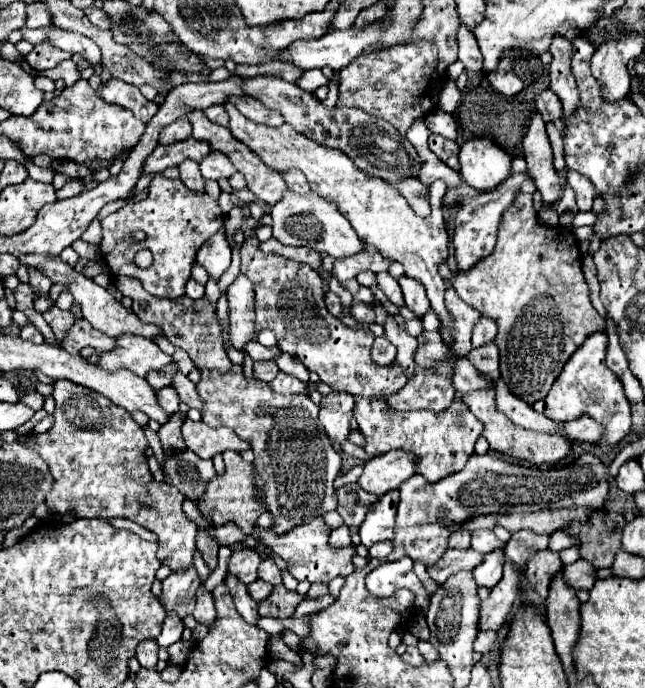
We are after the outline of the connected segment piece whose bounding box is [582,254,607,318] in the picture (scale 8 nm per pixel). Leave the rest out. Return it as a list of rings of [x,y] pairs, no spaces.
[[[588,254],[582,257],[582,269],[583,269],[583,273],[587,281],[587,284],[589,286],[591,302],[594,308],[596,308],[597,312],[603,318],[605,318],[607,315],[607,312],[606,312],[606,309],[604,308],[604,305],[602,304],[600,300],[600,296],[599,296],[600,285],[596,276],[597,270],[593,262],[592,255]]]

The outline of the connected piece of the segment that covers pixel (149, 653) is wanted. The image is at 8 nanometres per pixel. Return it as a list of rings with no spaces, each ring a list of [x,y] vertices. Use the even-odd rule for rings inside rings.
[[[144,640],[140,642],[140,646],[136,648],[136,658],[140,662],[142,668],[154,668],[158,662],[158,644],[156,640]]]

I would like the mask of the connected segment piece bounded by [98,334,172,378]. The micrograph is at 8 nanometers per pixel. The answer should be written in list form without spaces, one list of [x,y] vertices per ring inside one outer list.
[[[122,334],[116,338],[116,346],[104,354],[100,354],[98,366],[104,370],[126,368],[136,376],[146,378],[150,370],[160,370],[170,364],[172,358],[164,354],[152,340],[138,338],[134,334]]]

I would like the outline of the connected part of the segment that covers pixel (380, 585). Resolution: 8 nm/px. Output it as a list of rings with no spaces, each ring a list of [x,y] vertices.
[[[401,558],[392,563],[383,563],[375,568],[365,579],[370,594],[386,598],[400,588],[408,588],[416,596],[416,610],[426,612],[430,606],[430,596],[424,590],[418,576],[412,572],[412,558]]]

